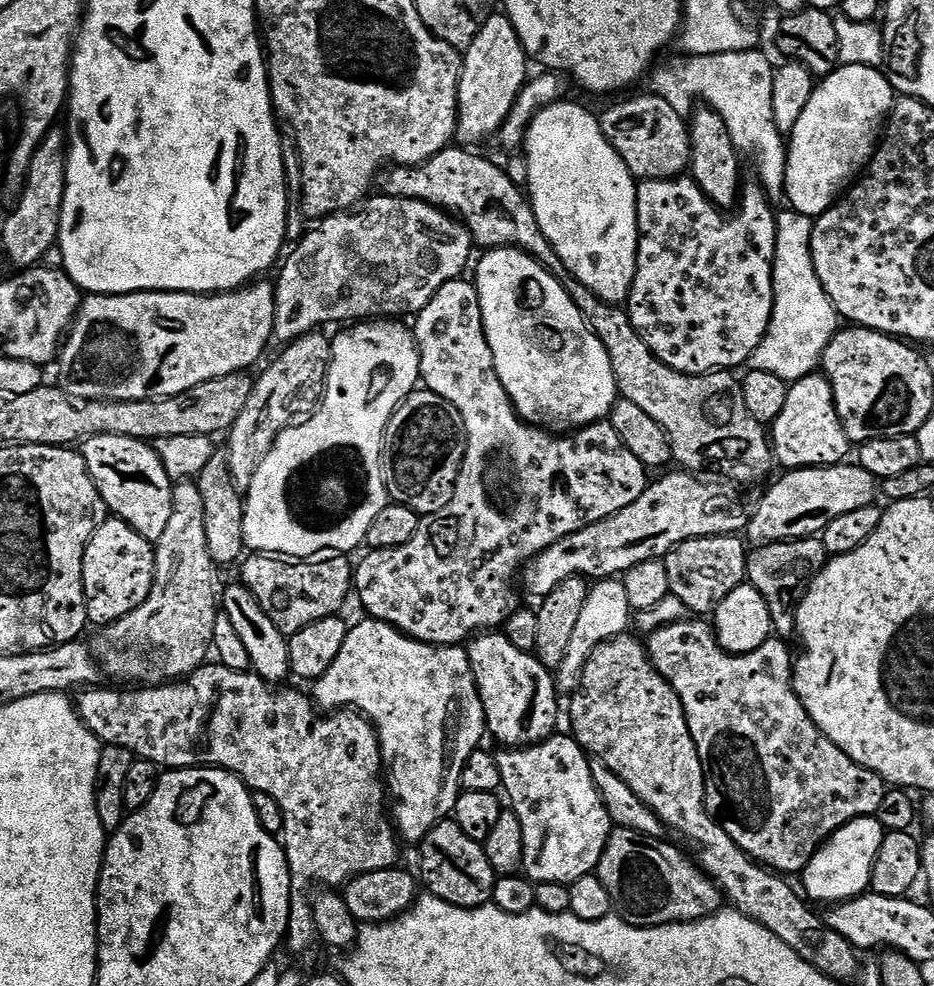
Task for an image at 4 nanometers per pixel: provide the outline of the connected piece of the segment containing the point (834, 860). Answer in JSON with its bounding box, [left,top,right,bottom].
[803,816,885,906]

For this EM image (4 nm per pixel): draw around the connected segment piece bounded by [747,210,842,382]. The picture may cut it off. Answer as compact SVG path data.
M791 210L781 211L776 217L776 257L772 263L774 310L758 350L754 350L747 363L751 370L766 370L766 374L778 374L778 378L789 382L811 376L821 367L826 346L842 324L840 313L830 302L814 270L813 223L813 217Z

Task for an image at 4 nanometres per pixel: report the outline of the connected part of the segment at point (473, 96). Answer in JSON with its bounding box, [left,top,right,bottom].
[455,14,530,146]

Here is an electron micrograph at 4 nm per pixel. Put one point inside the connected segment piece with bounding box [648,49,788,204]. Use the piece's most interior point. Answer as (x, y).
(738, 85)

